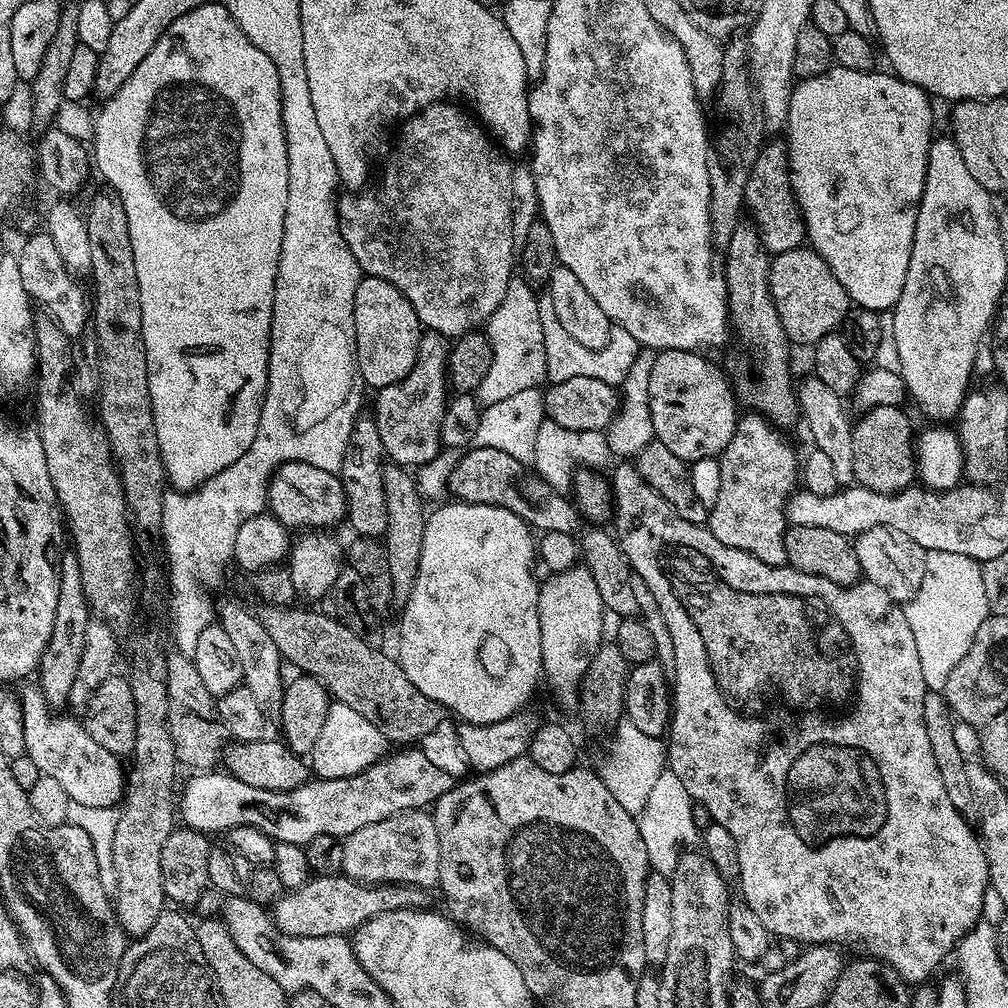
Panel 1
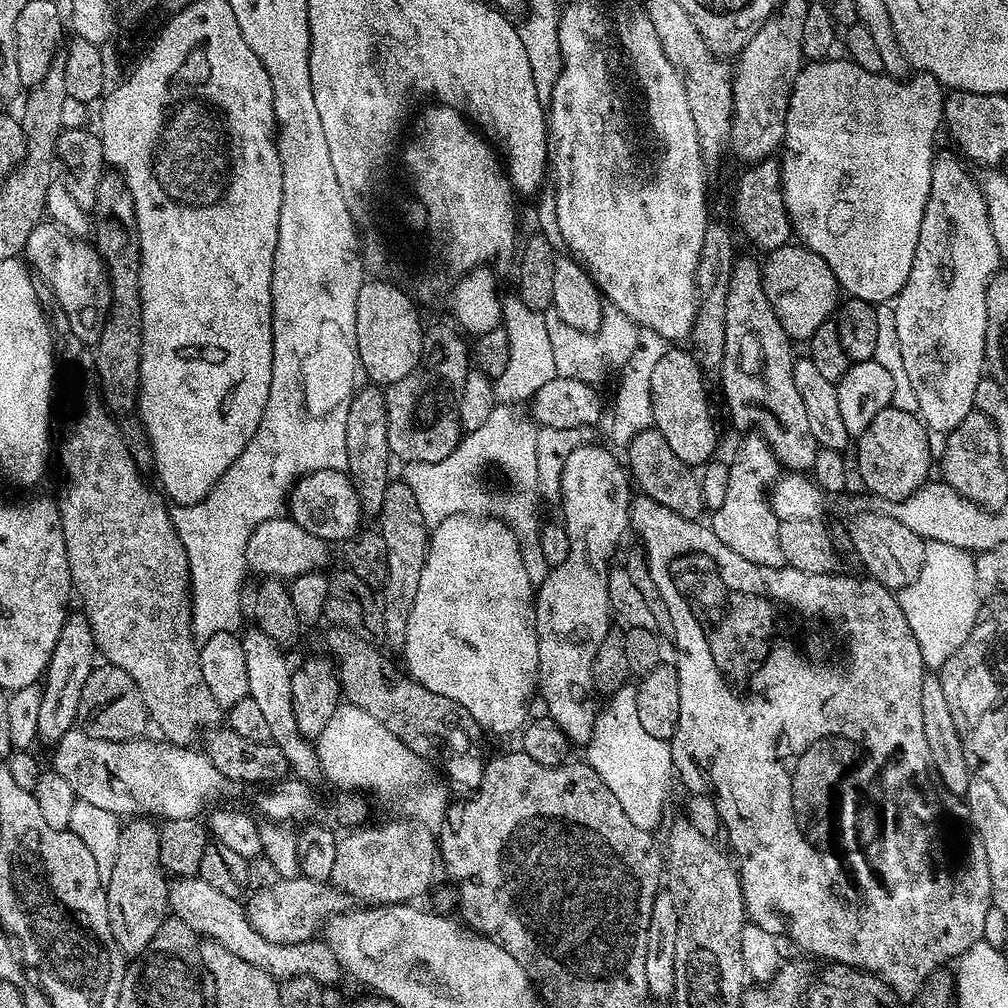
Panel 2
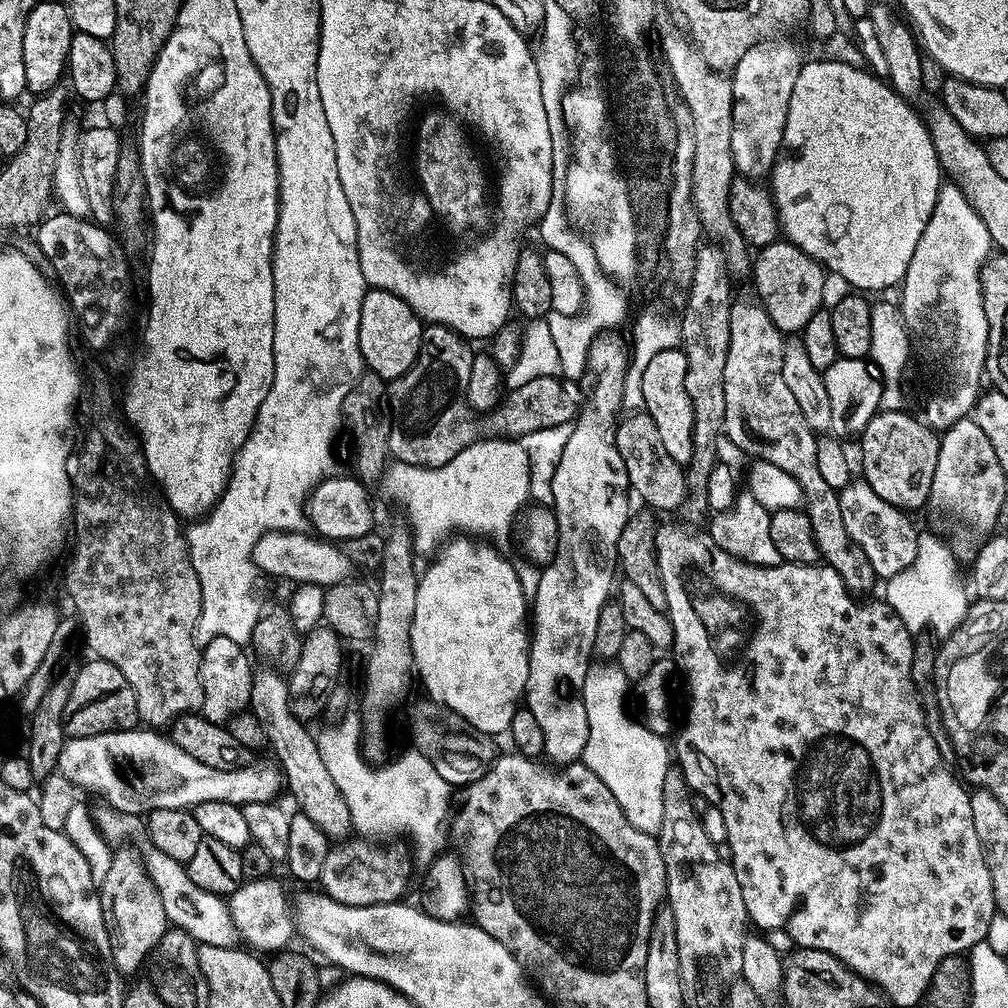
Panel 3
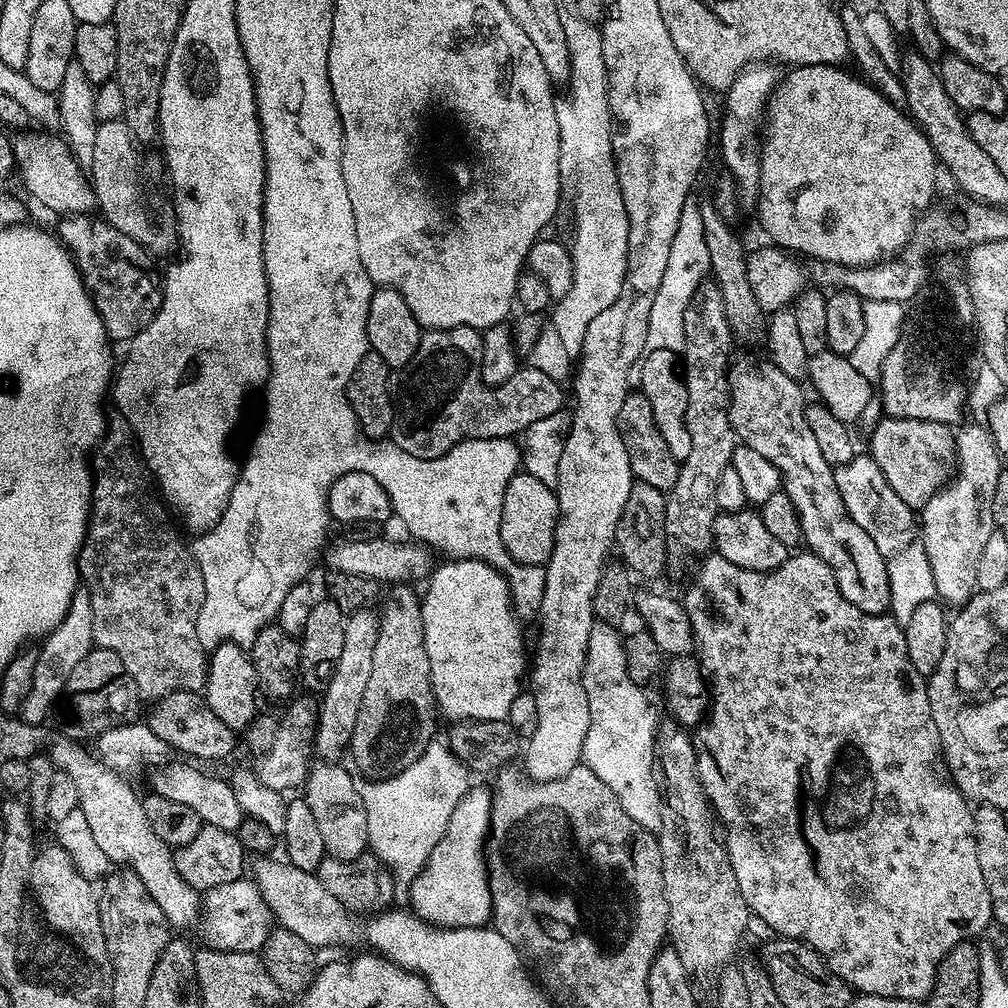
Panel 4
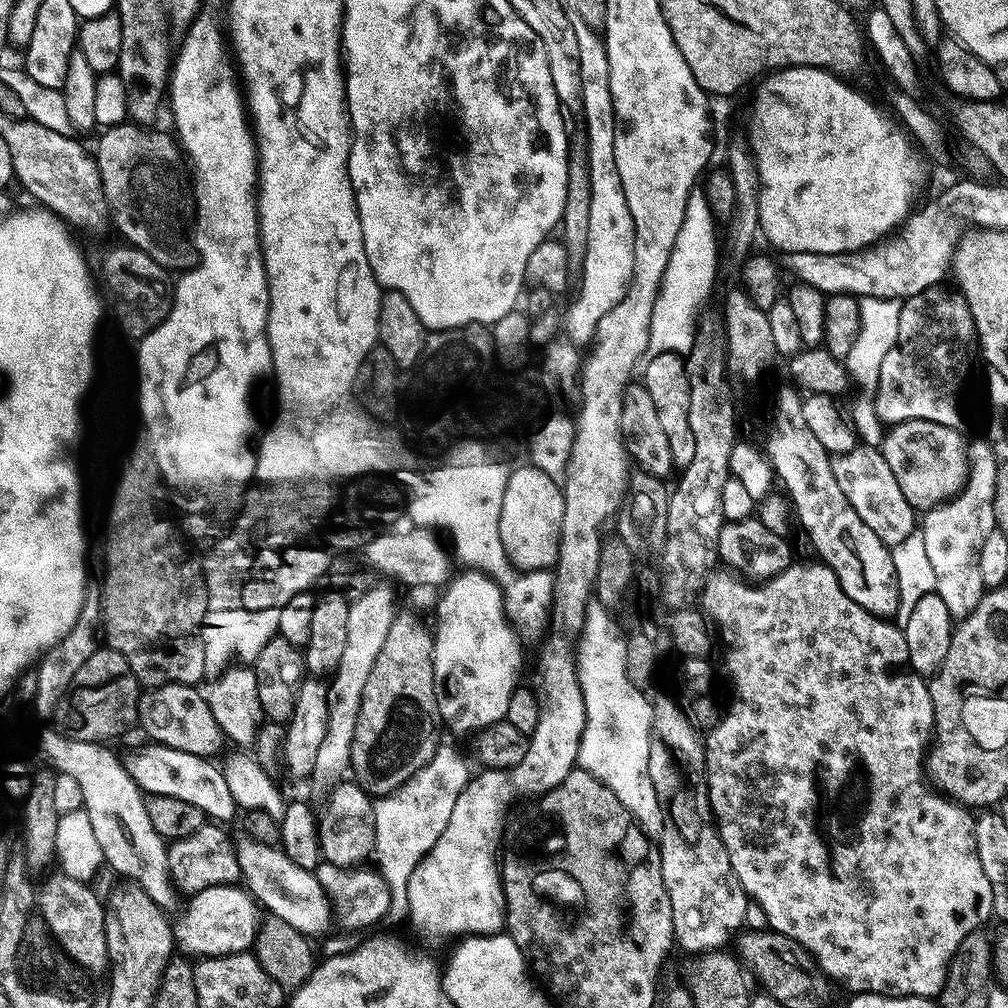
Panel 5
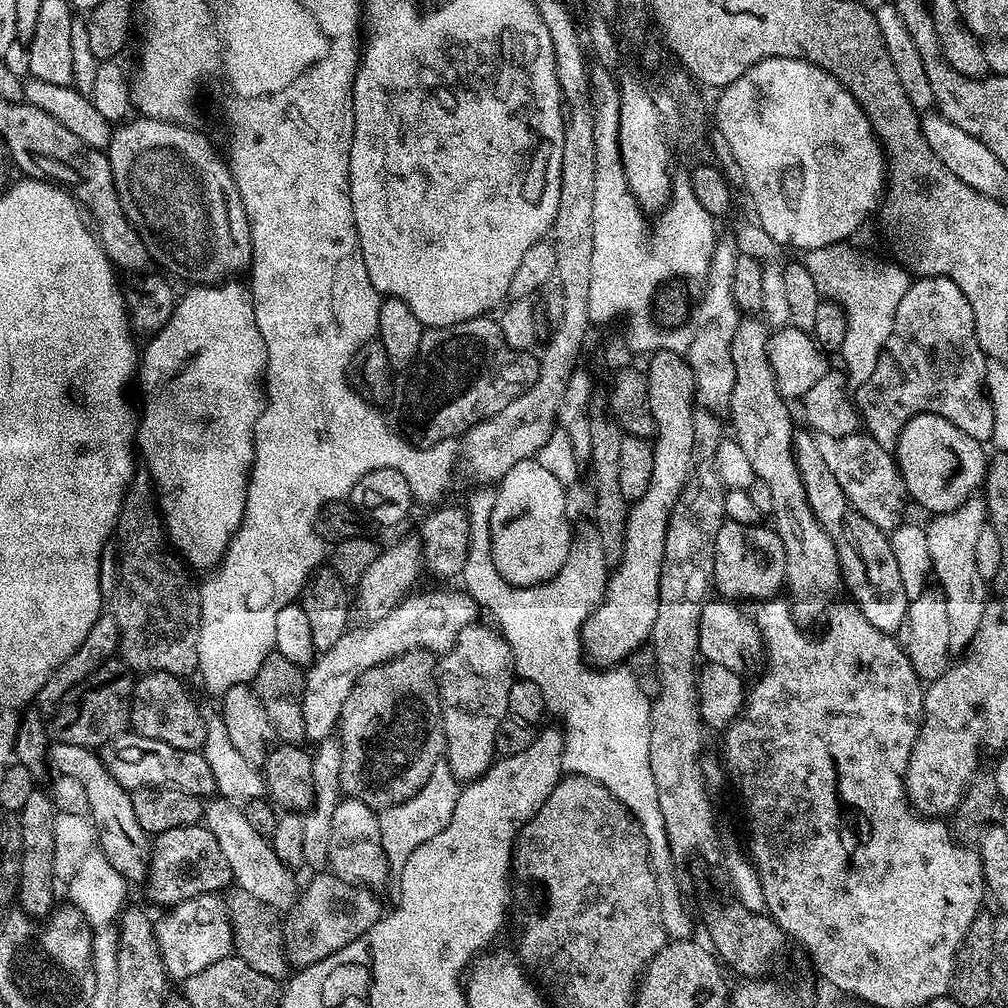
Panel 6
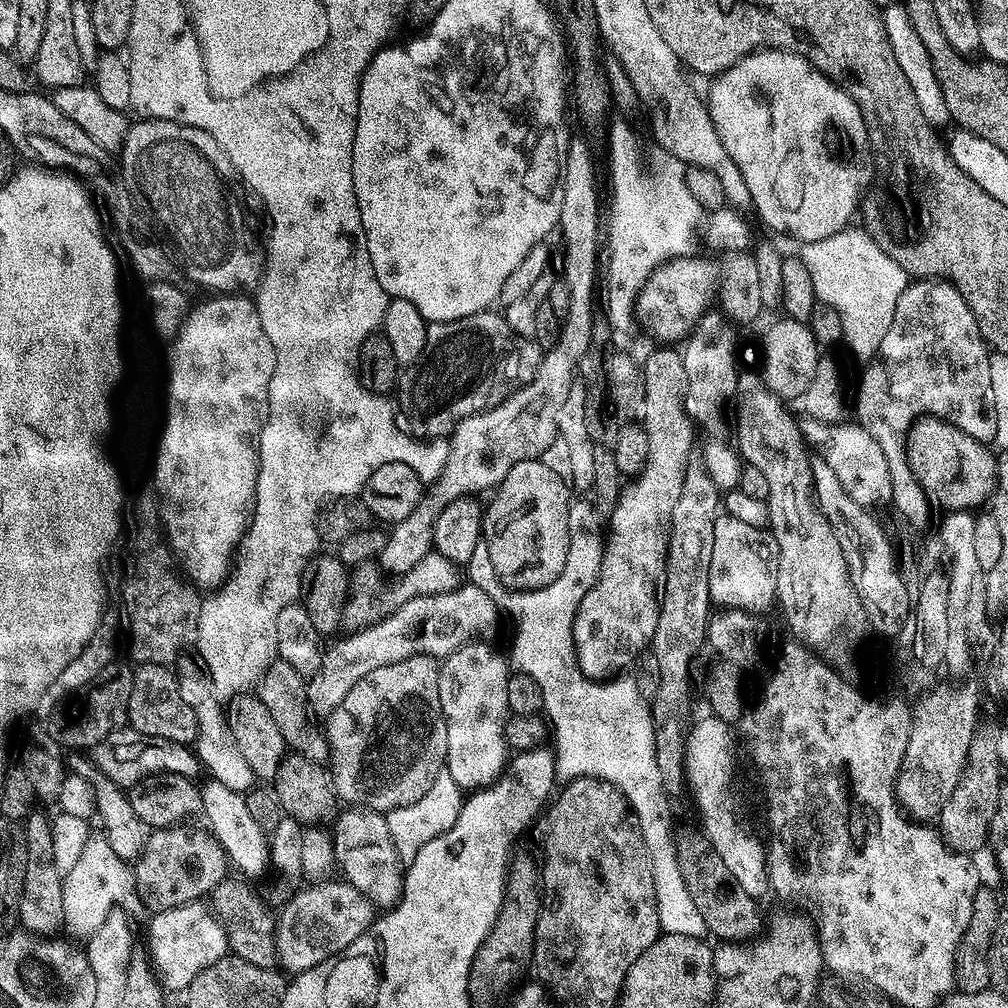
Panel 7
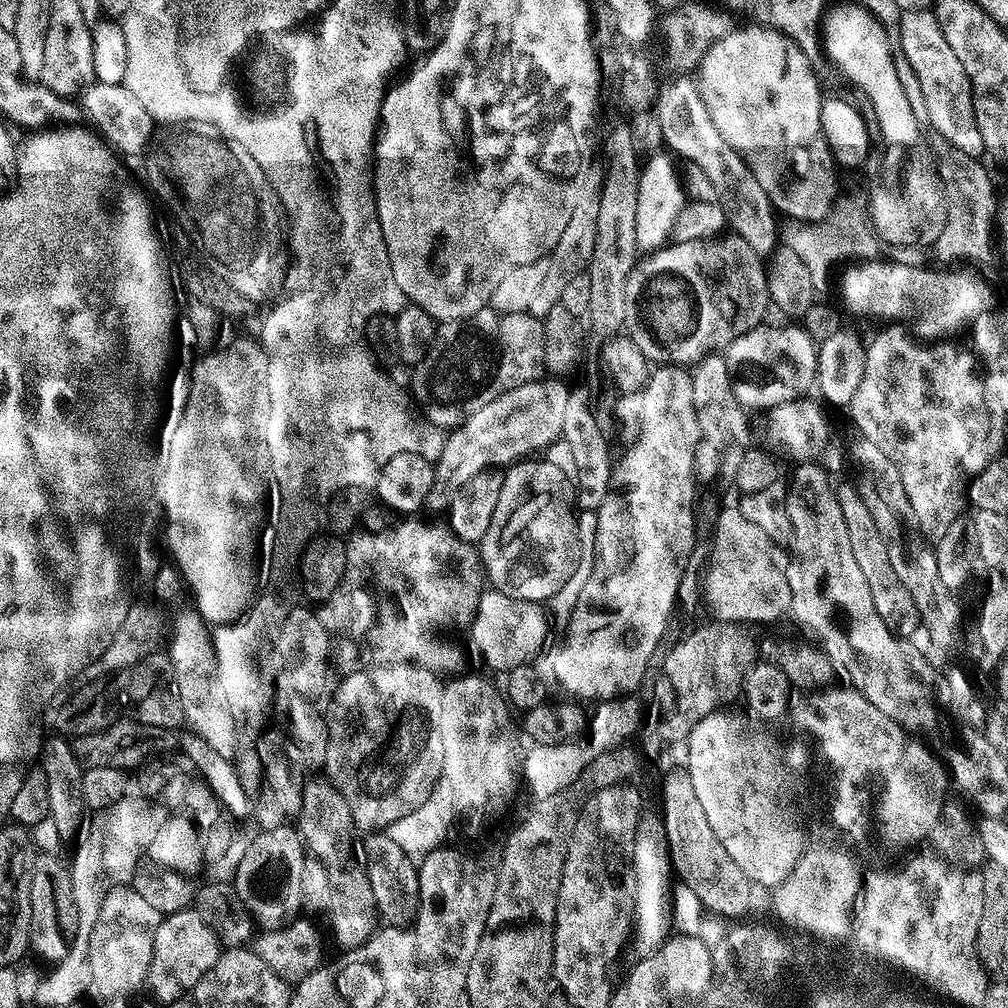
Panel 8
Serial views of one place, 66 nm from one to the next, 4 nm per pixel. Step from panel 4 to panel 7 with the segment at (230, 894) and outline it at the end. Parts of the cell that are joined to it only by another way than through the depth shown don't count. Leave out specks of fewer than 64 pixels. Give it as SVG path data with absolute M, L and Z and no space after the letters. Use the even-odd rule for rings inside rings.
M200 902L157 912L147 921L146 928L147 955L161 988L169 993L183 993L190 986L190 982L194 982L194 978L198 978L198 974L206 970L206 966L214 966L214 962L230 952L230 937L224 925Z

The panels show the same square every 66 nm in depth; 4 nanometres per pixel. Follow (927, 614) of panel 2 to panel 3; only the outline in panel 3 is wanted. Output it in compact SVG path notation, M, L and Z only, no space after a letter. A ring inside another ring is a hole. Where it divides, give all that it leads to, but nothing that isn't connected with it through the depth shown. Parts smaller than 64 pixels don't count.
M920 534L917 535L916 541L918 550L912 564L898 574L887 577L886 603L894 609L898 618L902 618L909 632L918 634L918 631L928 624L940 638L947 638L968 615L970 592L958 578L957 559L941 539L939 541L934 536Z

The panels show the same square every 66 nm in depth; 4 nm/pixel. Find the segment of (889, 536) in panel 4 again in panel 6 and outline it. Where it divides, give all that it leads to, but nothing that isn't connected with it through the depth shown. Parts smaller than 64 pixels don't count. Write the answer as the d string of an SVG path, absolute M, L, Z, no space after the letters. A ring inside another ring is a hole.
M855 432L840 438L818 434L815 442L826 466L830 471L840 474L836 477L838 486L842 486L846 498L852 503L854 510L862 514L862 518L874 522L874 526L878 526L886 534L901 527L900 515L904 512L906 498L902 493L899 469L890 452L864 432ZM843 472L848 472L848 476L843 476Z

